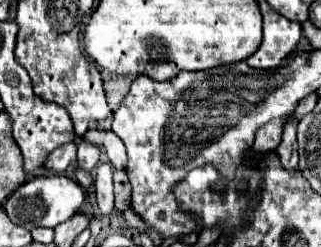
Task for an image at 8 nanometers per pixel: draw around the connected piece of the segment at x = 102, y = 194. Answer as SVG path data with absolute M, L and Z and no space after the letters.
M107 162L98 166L95 175L95 195L101 214L113 210L113 166Z

